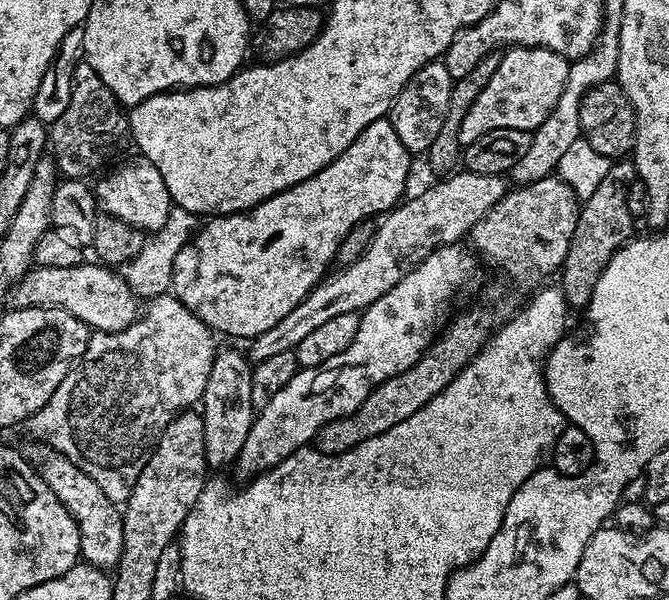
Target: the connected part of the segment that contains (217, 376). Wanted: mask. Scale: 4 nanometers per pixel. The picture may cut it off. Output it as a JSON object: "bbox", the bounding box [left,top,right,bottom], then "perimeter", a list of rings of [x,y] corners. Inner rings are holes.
{"bbox":[202,348,254,470],"perimeter":[[[228,348],[217,351],[210,366],[210,378],[206,378],[206,390],[202,397],[204,418],[204,456],[209,469],[216,470],[223,464],[231,465],[236,455],[246,446],[246,434],[254,419],[254,409],[250,402],[250,378],[253,365],[243,351]]]}

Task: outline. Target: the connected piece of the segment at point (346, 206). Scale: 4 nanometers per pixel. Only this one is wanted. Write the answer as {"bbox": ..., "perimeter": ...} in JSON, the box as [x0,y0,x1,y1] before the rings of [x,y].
{"bbox":[171,118,413,342],"perimeter":[[[385,118],[370,122],[370,126],[366,126],[366,130],[362,130],[362,134],[358,134],[356,141],[338,158],[334,158],[334,162],[330,162],[322,170],[318,170],[318,174],[290,186],[285,192],[279,192],[277,196],[272,196],[269,200],[263,200],[258,206],[248,208],[244,212],[232,212],[229,216],[211,217],[195,233],[196,260],[179,258],[174,262],[171,291],[184,303],[186,310],[193,312],[207,328],[212,329],[213,333],[219,334],[221,337],[223,337],[222,335],[241,336],[244,342],[251,341],[253,336],[270,330],[274,326],[274,322],[282,322],[282,318],[286,318],[286,314],[290,314],[290,310],[294,310],[294,306],[301,304],[307,298],[309,292],[321,280],[325,279],[326,273],[333,267],[333,265],[331,266],[332,259],[334,261],[337,259],[340,244],[356,224],[365,218],[379,217],[401,203],[402,197],[405,195],[404,187],[408,184],[408,175],[412,172],[412,160],[413,157],[406,150],[406,146],[402,146],[402,138],[398,138],[398,133],[394,131],[391,119]]]}

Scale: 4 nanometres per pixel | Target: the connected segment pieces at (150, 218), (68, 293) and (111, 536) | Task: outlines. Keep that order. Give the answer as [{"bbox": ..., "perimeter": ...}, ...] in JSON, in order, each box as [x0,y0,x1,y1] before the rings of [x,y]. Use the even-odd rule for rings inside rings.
[{"bbox":[94,154,173,232],"perimeter":[[[138,154],[133,157],[112,169],[106,176],[98,178],[101,179],[94,184],[97,205],[107,215],[139,230],[153,232],[164,226],[173,202],[158,168],[144,156]]]},{"bbox":[10,262,138,332],"perimeter":[[[99,262],[78,266],[36,266],[10,289],[12,308],[61,308],[78,318],[89,329],[117,332],[136,321],[138,299],[119,271]]]},{"bbox":[22,448,124,570],"perimeter":[[[40,448],[23,449],[22,455],[38,470],[41,480],[48,483],[58,502],[62,502],[62,506],[66,506],[66,510],[74,518],[80,535],[80,555],[83,563],[101,570],[115,569],[124,549],[124,517],[121,509],[113,500],[106,498],[106,494],[102,494],[102,486],[98,486],[98,482],[94,482],[90,474],[78,470],[78,466],[70,462],[70,458],[66,458],[61,452]]]}]

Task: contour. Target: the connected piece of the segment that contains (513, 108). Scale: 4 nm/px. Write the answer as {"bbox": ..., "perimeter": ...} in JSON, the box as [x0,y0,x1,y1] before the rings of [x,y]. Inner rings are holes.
{"bbox":[461,48,569,145],"perimeter":[[[510,48],[503,53],[498,70],[475,98],[462,118],[461,145],[482,138],[490,130],[526,130],[532,132],[552,115],[554,106],[568,81],[569,61],[549,48]]]}

